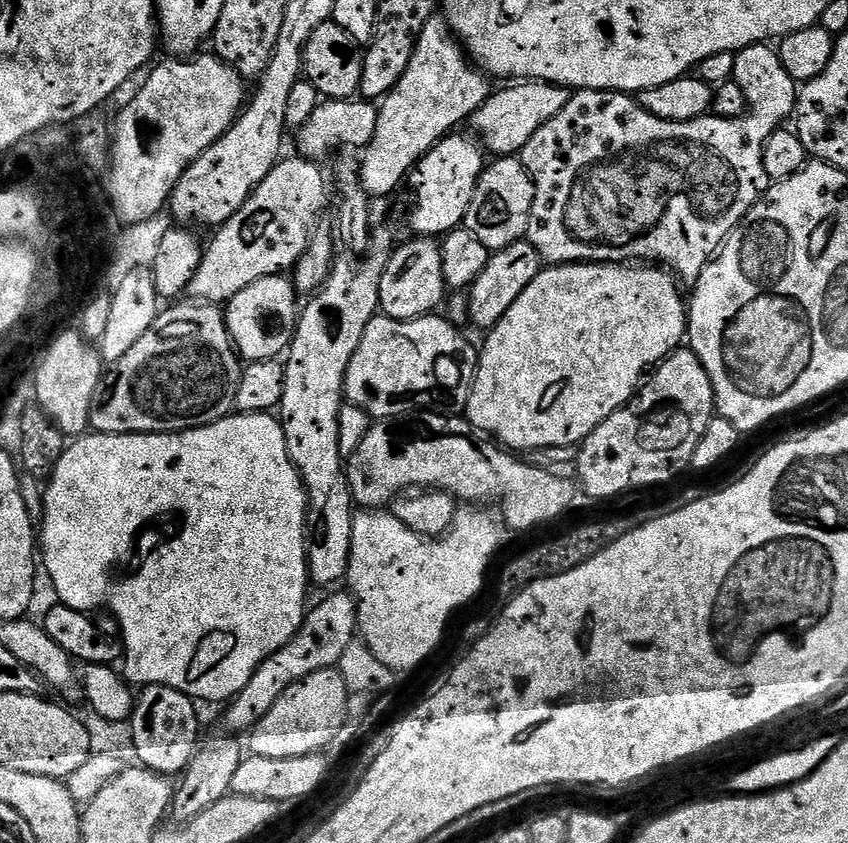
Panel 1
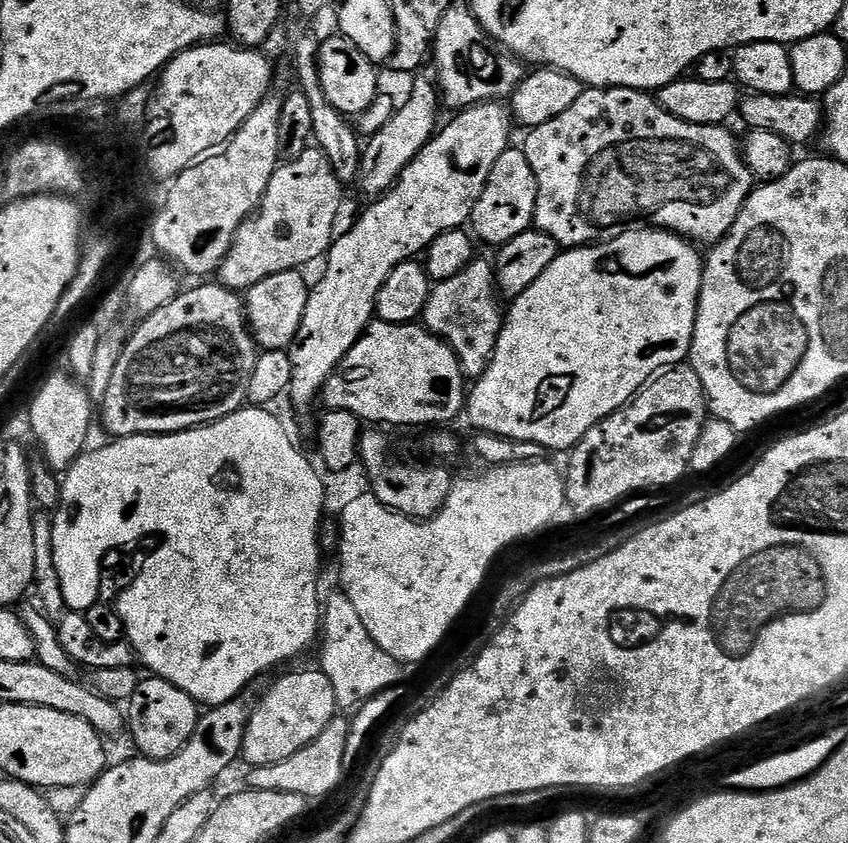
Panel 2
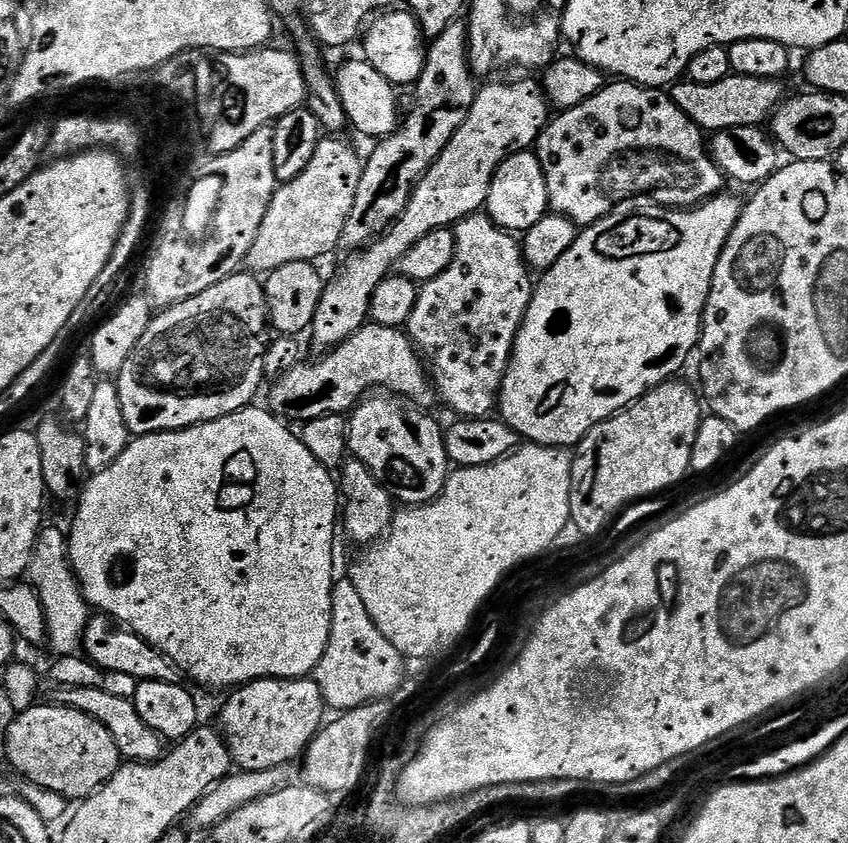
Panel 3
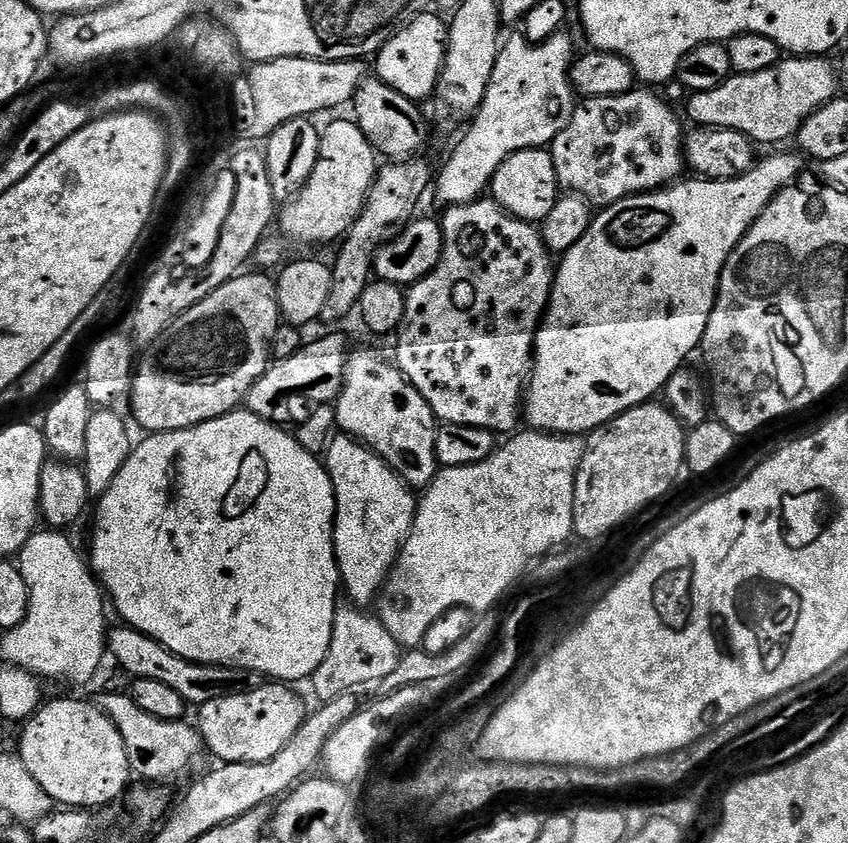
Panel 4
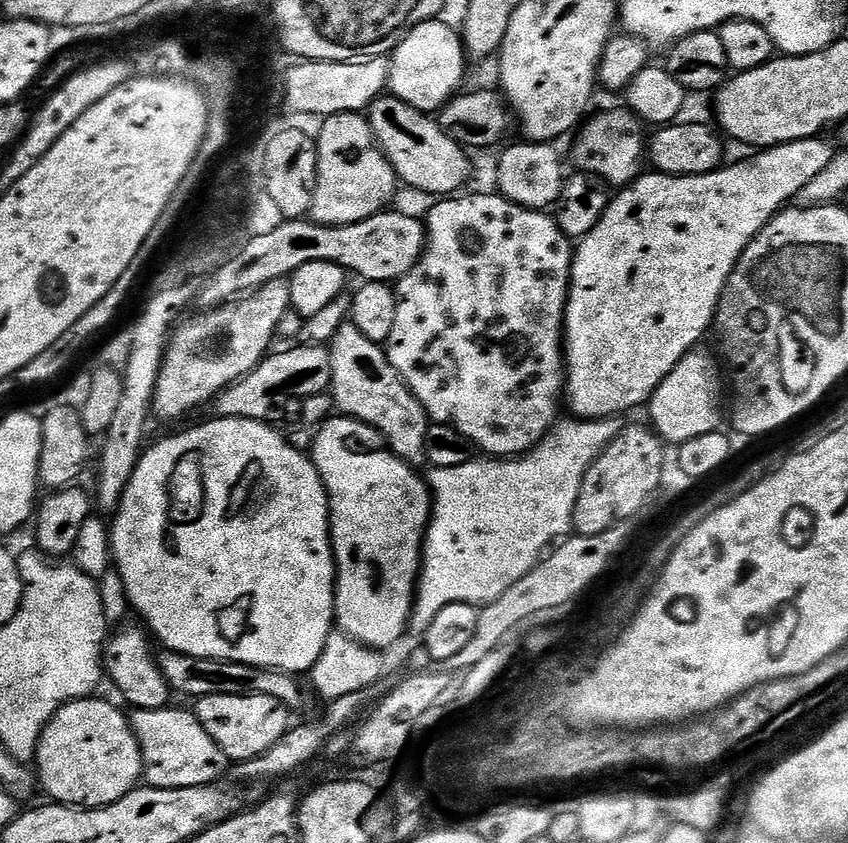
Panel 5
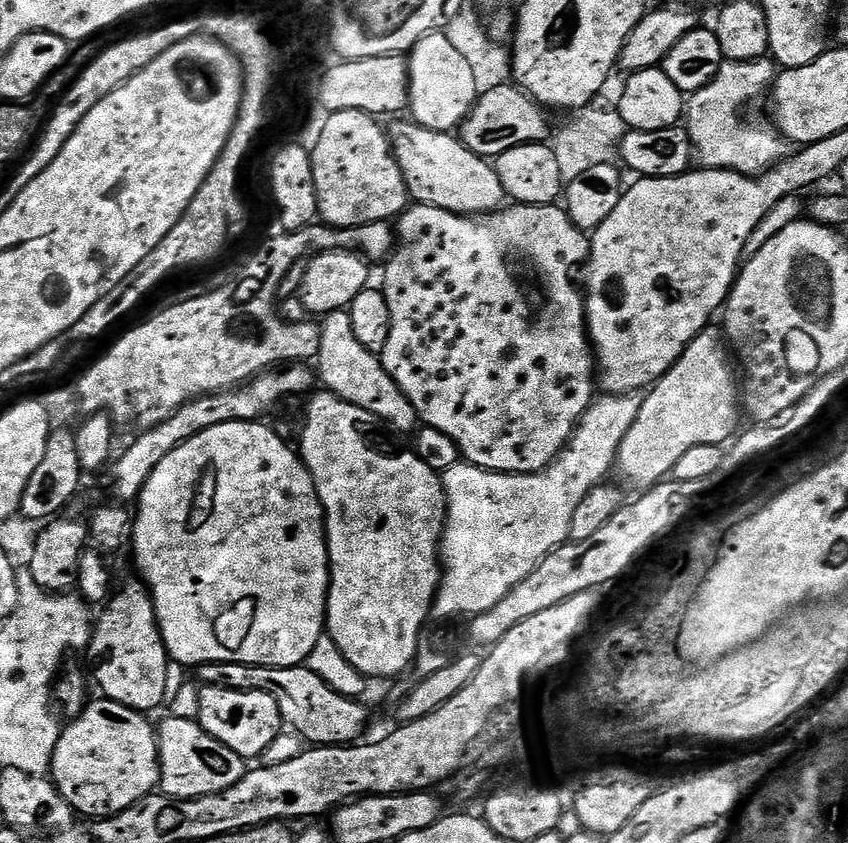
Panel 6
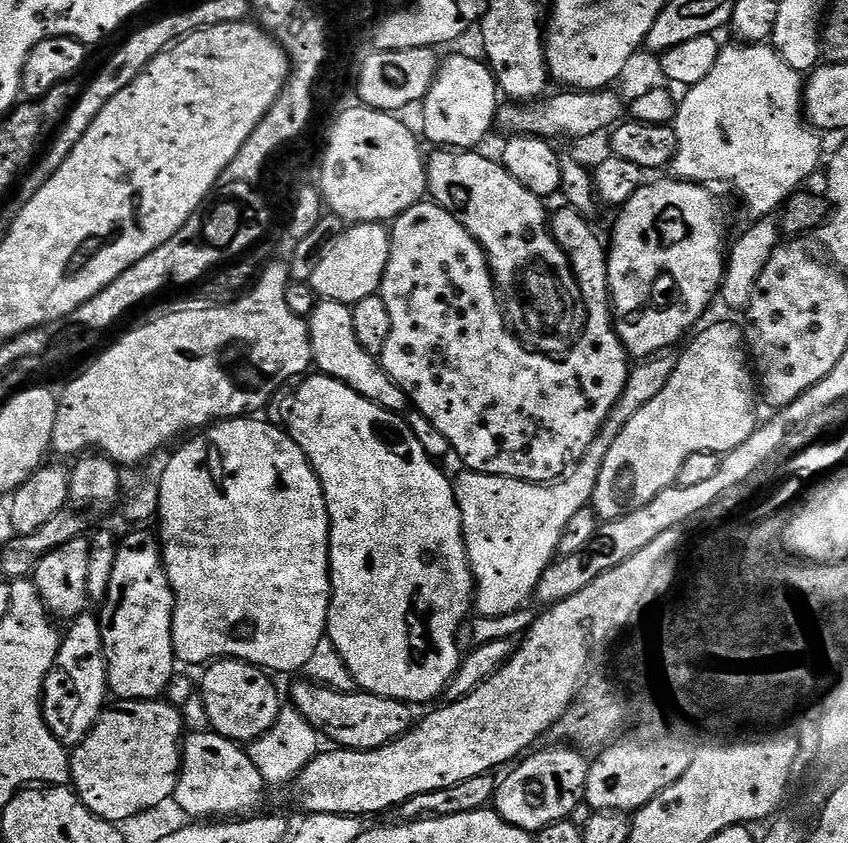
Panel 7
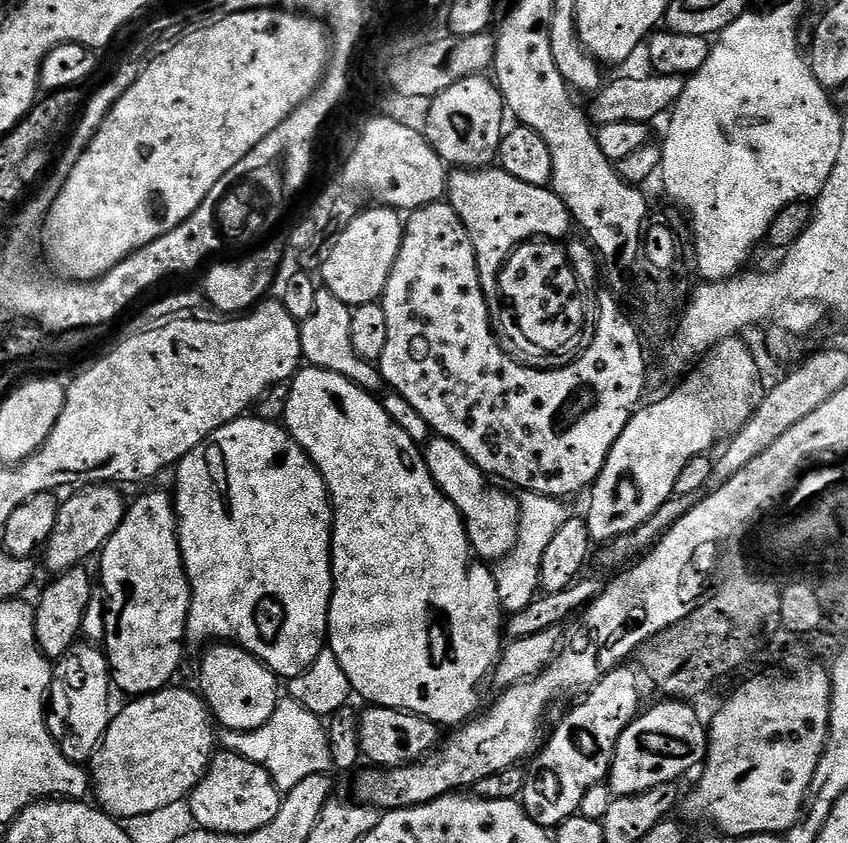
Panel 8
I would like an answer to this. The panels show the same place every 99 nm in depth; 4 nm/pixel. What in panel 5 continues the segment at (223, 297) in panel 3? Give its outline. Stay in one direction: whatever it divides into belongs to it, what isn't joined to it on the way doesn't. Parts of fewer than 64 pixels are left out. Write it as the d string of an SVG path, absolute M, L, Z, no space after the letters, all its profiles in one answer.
M275 280L235 302L201 311L201 316L194 317L180 329L177 327L167 341L157 376L153 413L164 420L180 420L203 404L211 405L222 389L247 376L269 355L278 318L291 307L288 280Z

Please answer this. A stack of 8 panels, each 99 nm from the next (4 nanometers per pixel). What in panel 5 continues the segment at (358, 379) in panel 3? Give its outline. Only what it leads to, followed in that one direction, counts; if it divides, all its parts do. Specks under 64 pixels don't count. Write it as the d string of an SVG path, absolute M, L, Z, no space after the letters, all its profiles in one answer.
M288 346L285 352L273 351L247 376L224 388L214 401L215 415L222 420L269 419L279 396L323 396L332 386L332 354L324 346Z

